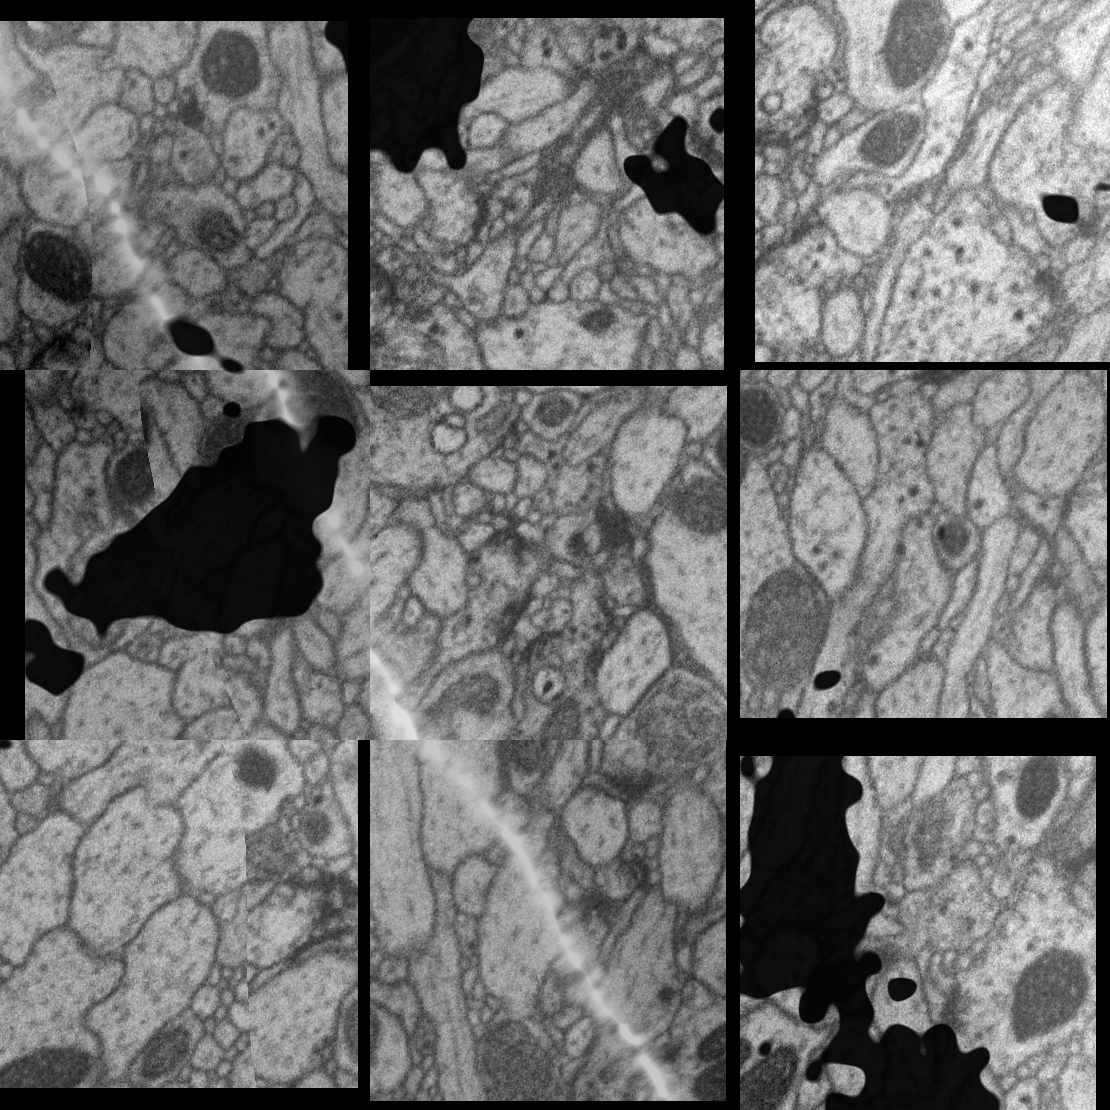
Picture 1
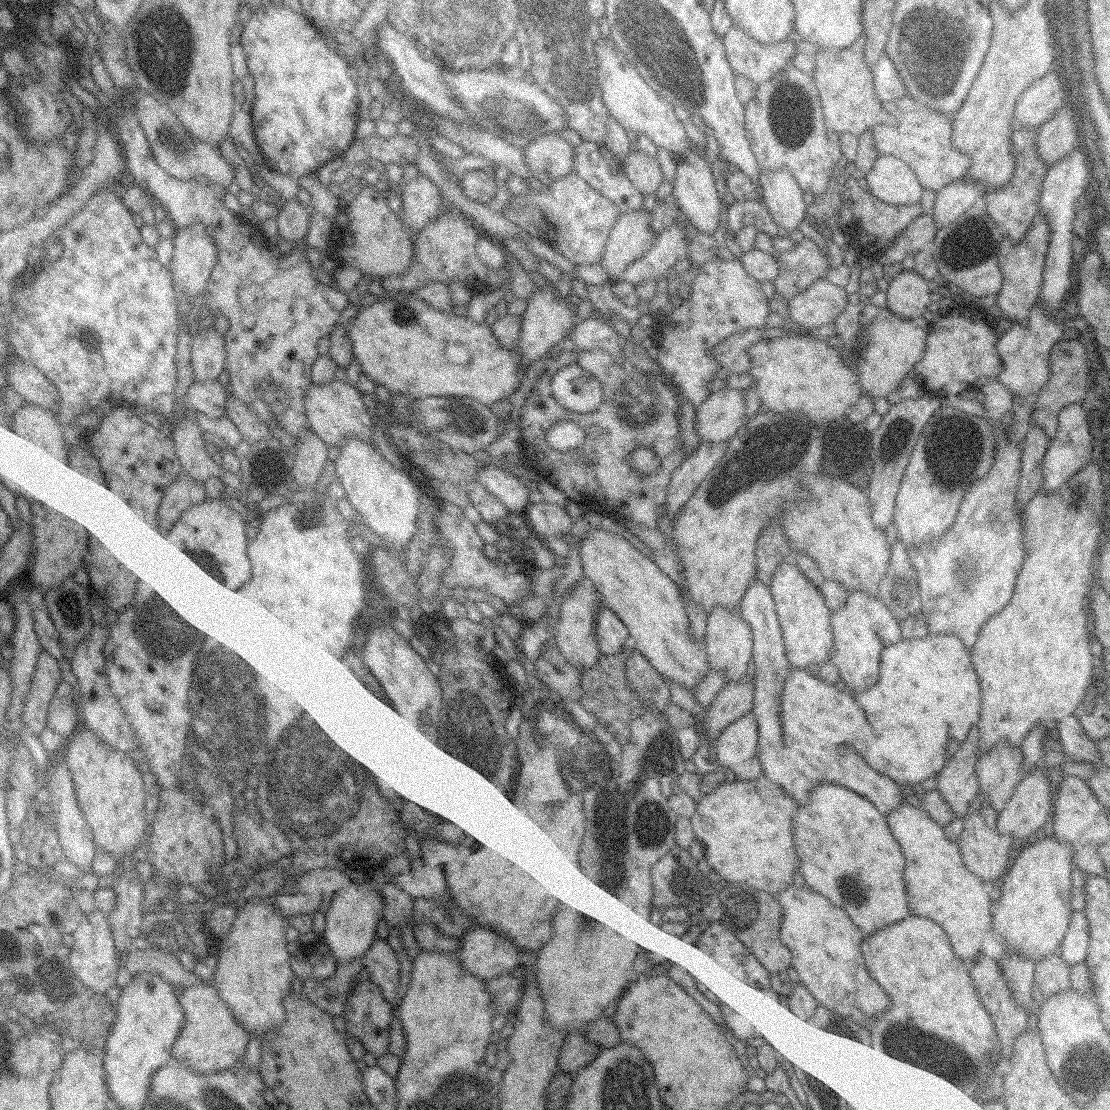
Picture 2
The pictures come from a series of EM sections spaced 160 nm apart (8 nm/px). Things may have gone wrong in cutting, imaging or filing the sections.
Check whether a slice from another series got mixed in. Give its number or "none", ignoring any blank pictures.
none

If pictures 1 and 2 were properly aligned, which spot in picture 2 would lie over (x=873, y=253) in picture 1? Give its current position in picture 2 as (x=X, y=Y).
(x=188, y=263)

